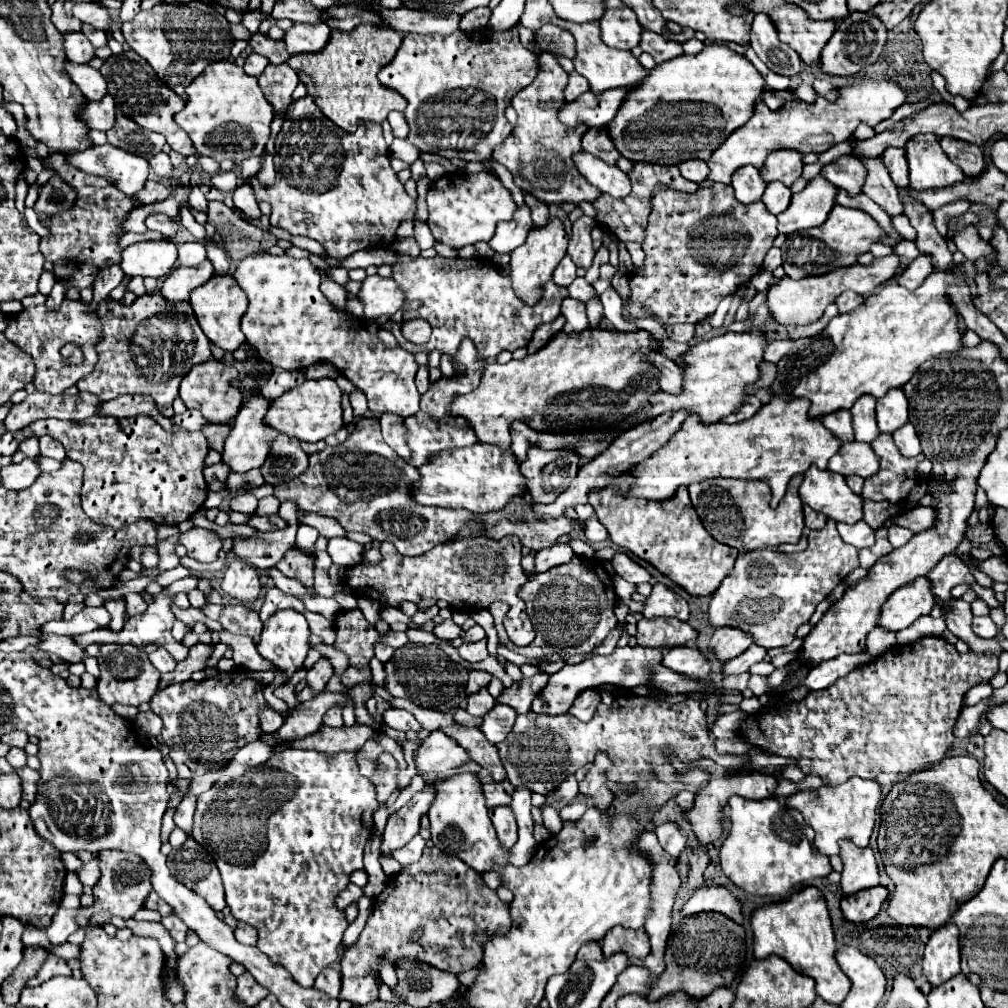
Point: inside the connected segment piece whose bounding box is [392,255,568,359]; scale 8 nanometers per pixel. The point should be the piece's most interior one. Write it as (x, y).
(460, 298)

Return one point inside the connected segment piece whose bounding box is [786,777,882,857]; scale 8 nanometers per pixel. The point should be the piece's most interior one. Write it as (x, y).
(845, 812)

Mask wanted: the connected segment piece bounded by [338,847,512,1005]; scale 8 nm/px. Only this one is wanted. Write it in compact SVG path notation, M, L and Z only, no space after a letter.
M426 847L420 861L412 865L404 865L396 877L388 881L384 891L376 897L372 915L356 941L356 945L346 947L342 955L342 989L338 999L350 1001L352 1005L368 1005L378 999L378 985L374 975L378 975L378 957L388 955L392 963L400 957L420 959L432 967L450 973L462 973L466 969L476 967L482 961L482 941L492 933L504 933L512 925L508 903L500 901L496 891L488 889L482 883L482 877L462 863L458 857L440 851L438 847Z

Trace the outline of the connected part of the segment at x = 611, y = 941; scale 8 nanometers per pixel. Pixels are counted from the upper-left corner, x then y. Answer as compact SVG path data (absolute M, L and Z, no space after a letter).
M612 927L606 937L602 939L604 957L610 957L618 951L624 951L628 957L646 957L650 953L650 943L644 927L640 929L626 929L626 927Z

